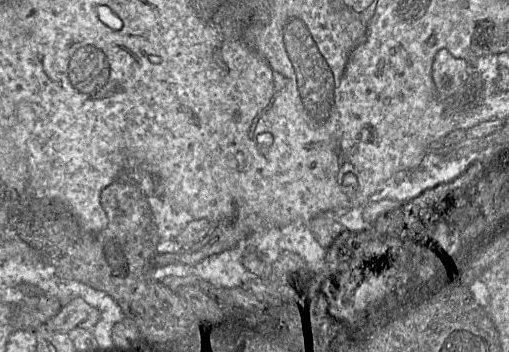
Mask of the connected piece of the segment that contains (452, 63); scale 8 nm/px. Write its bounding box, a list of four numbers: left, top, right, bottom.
[432,49,468,99]

